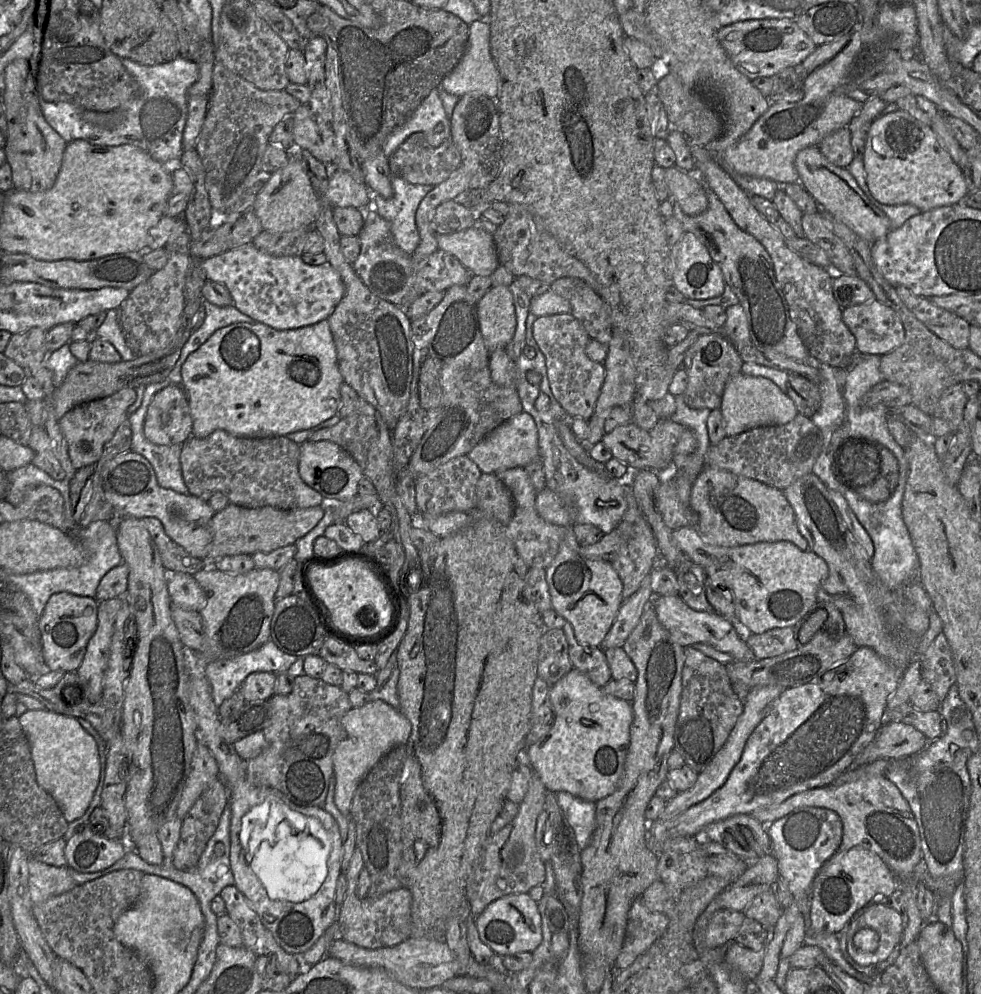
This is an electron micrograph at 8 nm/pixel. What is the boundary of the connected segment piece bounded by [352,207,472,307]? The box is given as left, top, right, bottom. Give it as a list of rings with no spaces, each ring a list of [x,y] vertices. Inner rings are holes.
[[[371,207],[365,210],[364,225],[357,237],[360,253],[352,268],[373,294],[398,307],[406,307],[426,292],[445,292],[454,285],[467,285],[472,276],[453,255],[440,249],[429,256],[420,270],[415,271],[412,255],[394,243],[390,223]]]

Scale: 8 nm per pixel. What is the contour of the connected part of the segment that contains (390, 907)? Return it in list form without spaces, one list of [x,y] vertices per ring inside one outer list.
[[[356,846],[346,872],[348,883],[346,896],[338,911],[339,937],[368,949],[393,947],[411,936],[412,894],[407,888],[399,888],[378,898],[358,898],[356,887],[359,874],[363,868],[363,856]]]

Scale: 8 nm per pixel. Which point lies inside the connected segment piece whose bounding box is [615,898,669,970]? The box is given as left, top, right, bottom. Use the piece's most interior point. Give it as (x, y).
(644, 927)

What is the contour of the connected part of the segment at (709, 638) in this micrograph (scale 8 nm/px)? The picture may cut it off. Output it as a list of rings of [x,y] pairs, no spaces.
[[[679,595],[655,596],[652,605],[659,622],[671,634],[673,640],[686,648],[697,643],[703,643],[729,654],[734,661],[749,661],[755,659],[747,642],[742,640],[734,624],[716,612],[700,612],[690,608]]]

